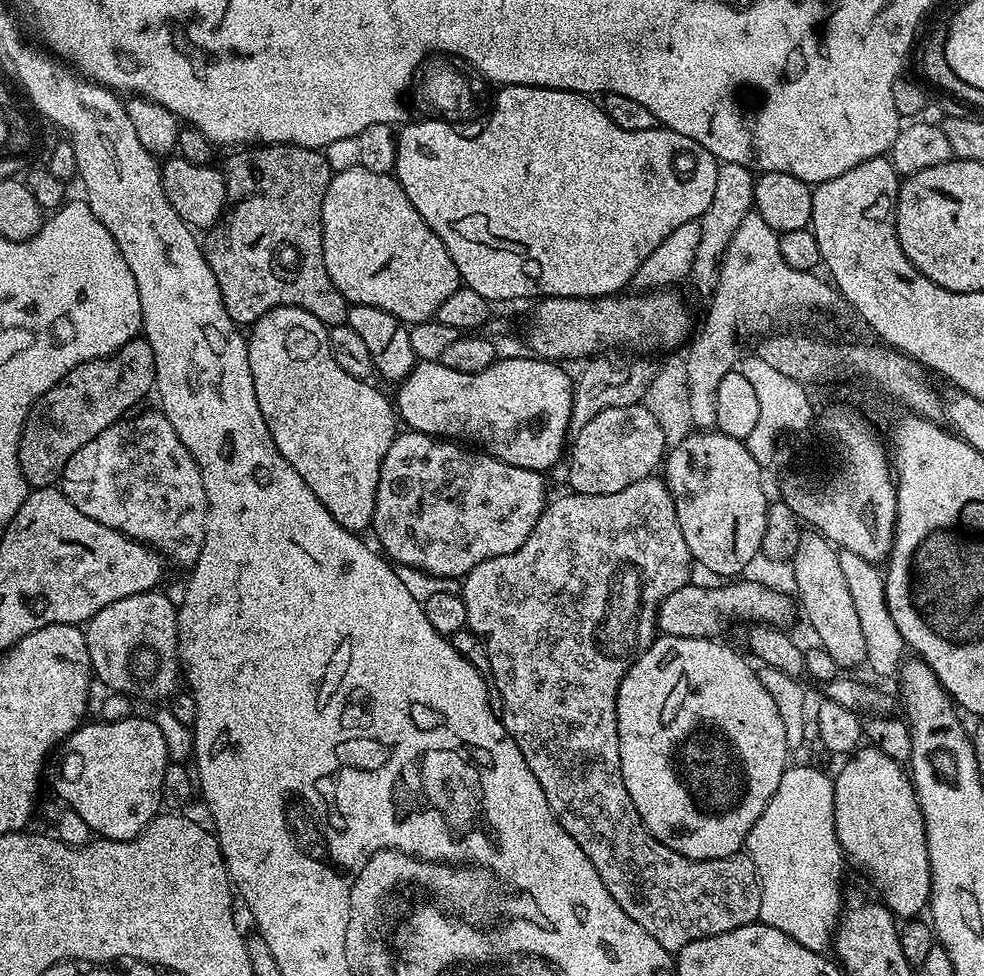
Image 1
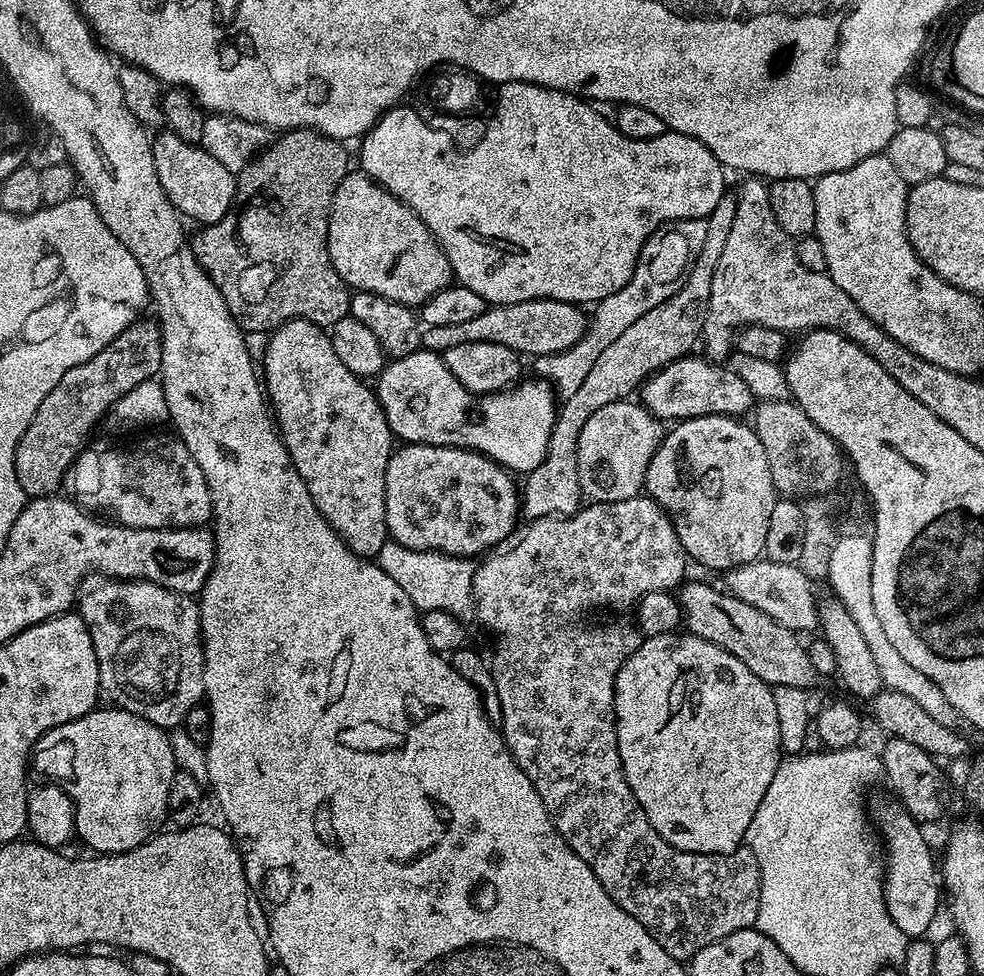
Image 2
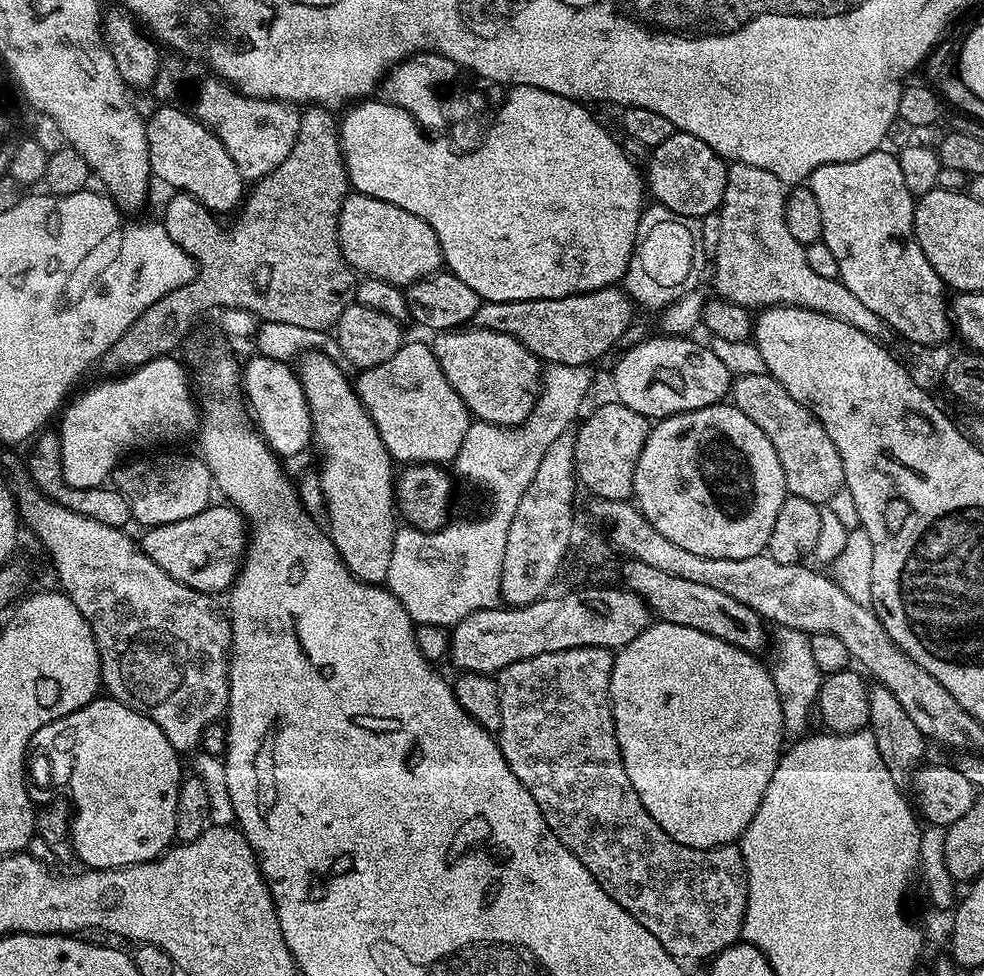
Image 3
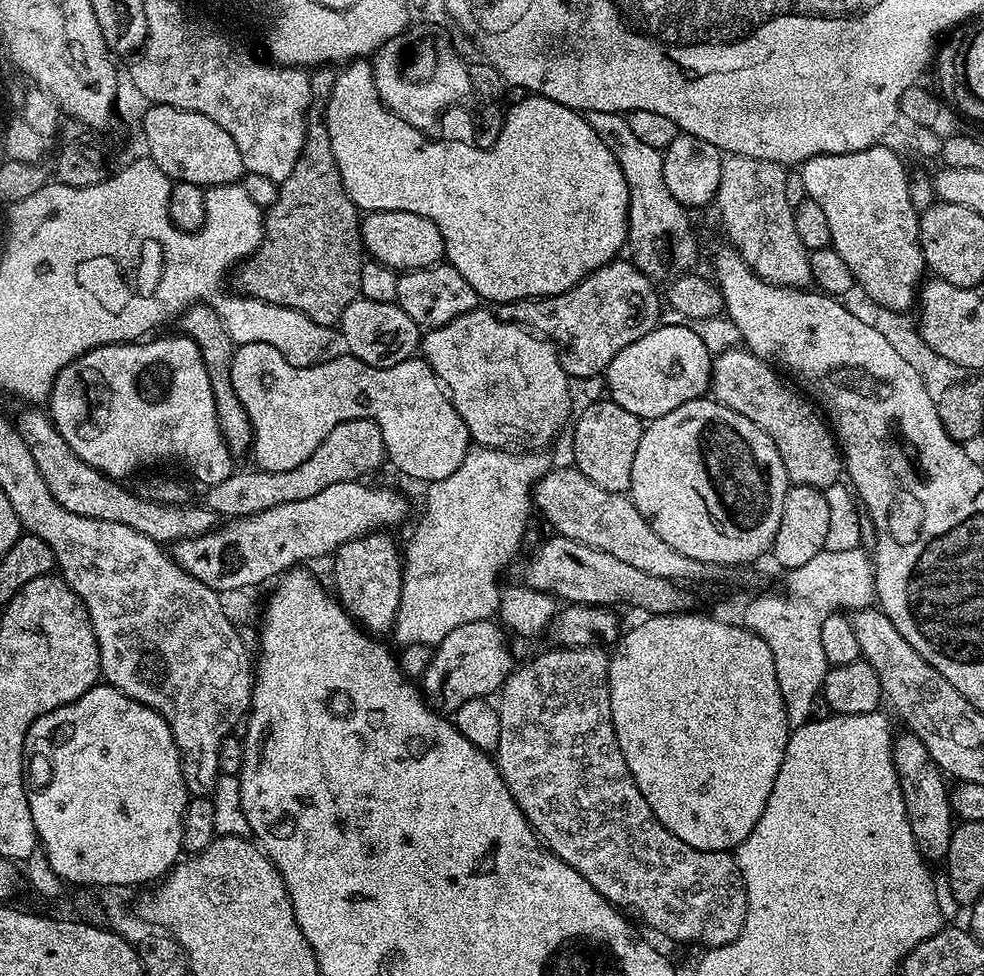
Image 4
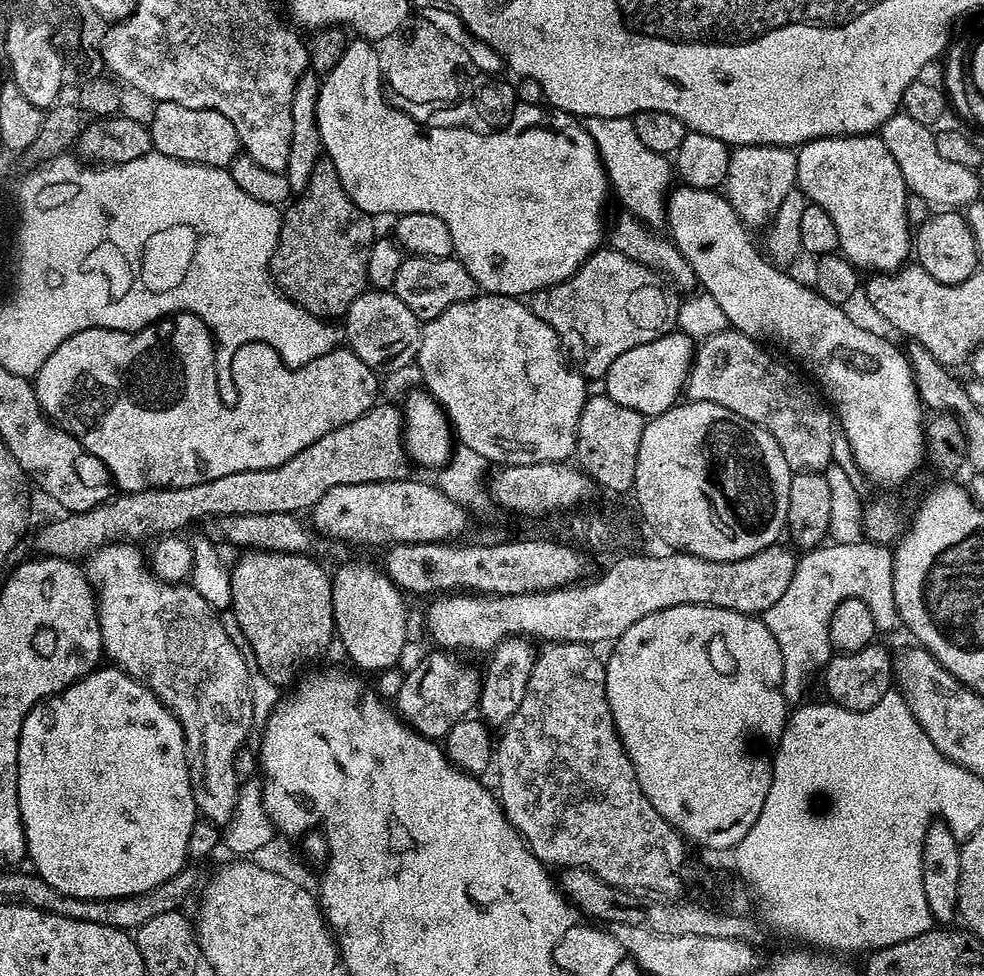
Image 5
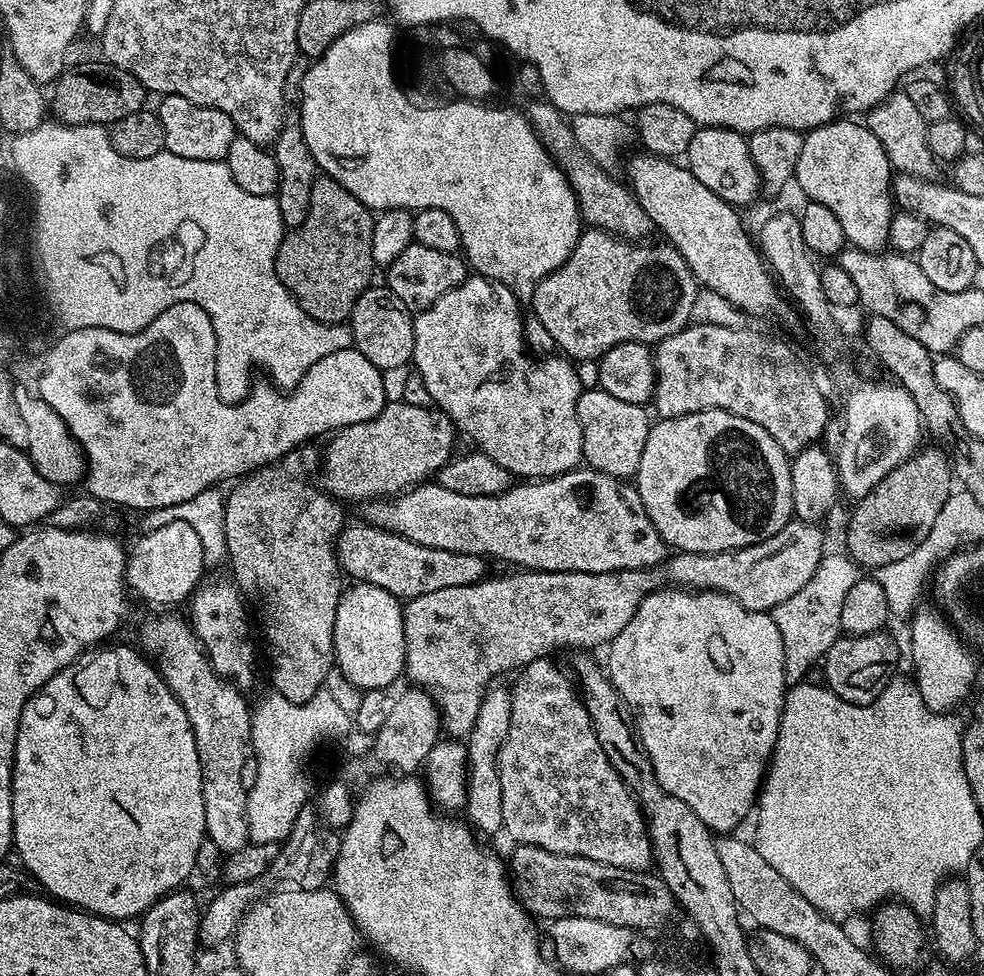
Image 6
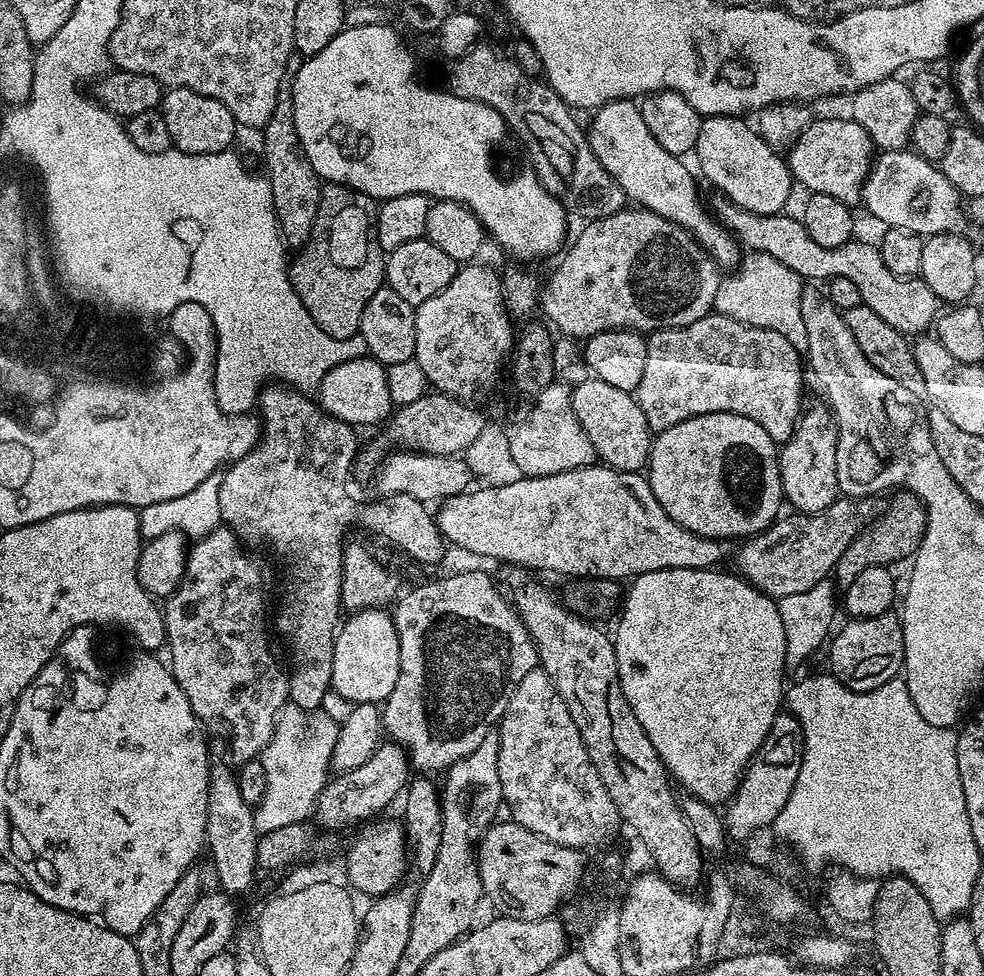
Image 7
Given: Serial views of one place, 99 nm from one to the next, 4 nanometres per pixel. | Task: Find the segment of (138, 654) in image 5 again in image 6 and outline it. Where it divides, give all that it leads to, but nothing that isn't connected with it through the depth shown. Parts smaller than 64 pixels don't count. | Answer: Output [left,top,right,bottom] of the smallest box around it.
[140,617,252,854]

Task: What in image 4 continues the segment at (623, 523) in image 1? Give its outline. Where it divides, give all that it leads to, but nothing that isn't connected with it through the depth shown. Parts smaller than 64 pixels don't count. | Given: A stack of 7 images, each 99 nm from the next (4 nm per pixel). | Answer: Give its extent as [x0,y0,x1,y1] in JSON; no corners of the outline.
[494,646,748,949]

